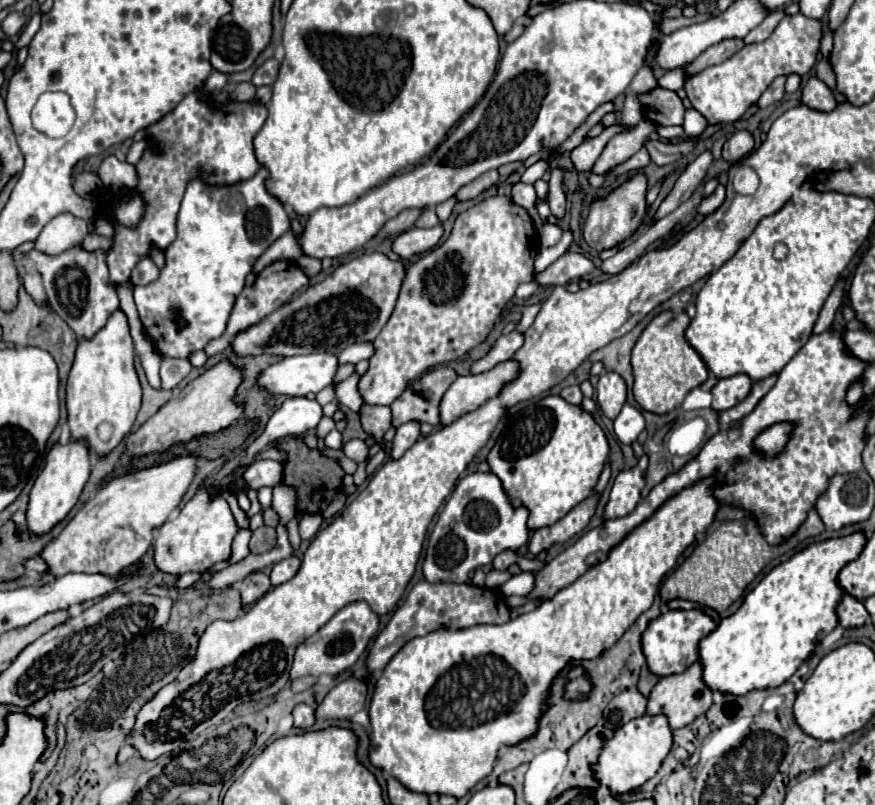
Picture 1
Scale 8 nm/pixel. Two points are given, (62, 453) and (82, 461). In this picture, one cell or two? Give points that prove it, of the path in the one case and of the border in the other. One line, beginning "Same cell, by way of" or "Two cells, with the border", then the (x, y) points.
Same cell, by way of (65, 466)

